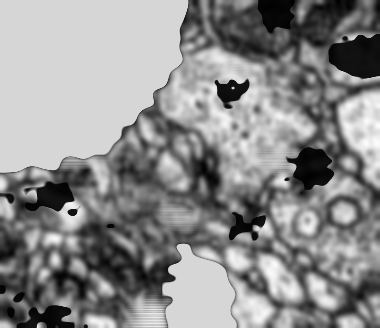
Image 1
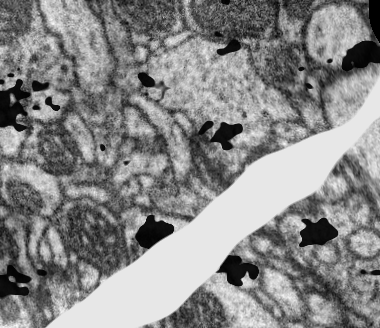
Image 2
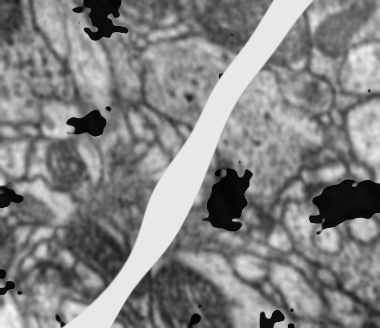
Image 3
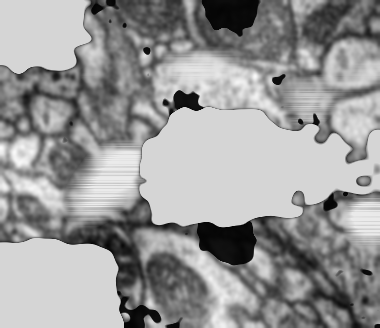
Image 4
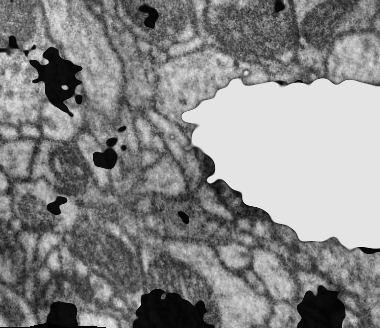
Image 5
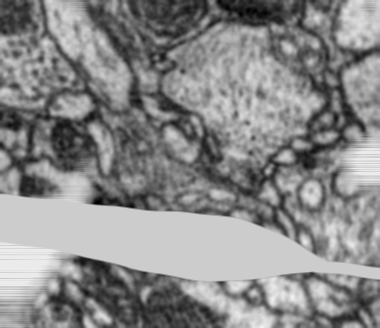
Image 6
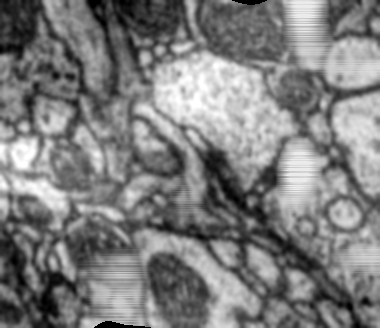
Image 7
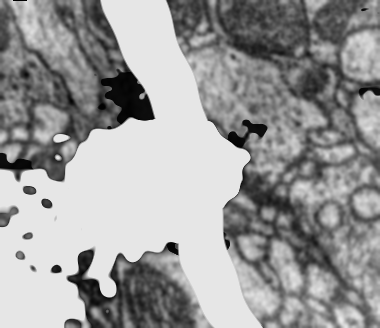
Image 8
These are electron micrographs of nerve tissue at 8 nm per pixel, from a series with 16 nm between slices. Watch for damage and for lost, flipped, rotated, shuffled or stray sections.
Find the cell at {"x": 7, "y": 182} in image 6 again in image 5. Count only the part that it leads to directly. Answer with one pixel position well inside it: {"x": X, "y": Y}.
{"x": 2, "y": 205}

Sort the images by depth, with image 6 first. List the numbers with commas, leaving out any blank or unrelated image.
6, 1, 3, 5, 8, 2, 7, 4

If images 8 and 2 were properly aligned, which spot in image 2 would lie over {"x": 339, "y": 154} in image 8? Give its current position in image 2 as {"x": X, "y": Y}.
{"x": 334, "y": 190}

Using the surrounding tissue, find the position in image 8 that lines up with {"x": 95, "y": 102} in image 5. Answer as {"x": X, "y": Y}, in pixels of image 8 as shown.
{"x": 81, "y": 108}

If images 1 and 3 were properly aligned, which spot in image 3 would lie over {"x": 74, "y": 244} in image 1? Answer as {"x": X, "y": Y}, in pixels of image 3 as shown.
{"x": 64, "y": 237}

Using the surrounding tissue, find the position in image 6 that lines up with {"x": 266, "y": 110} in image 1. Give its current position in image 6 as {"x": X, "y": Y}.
{"x": 269, "y": 89}

